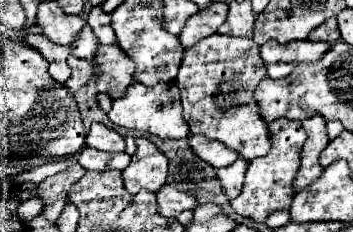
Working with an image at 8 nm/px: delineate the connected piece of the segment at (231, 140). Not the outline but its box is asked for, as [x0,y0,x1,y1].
[176,34,270,162]

